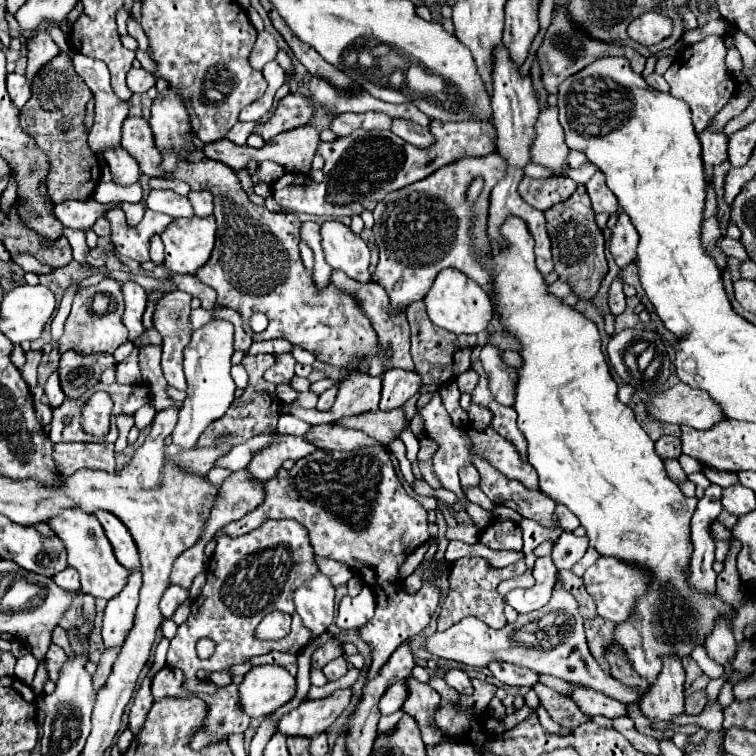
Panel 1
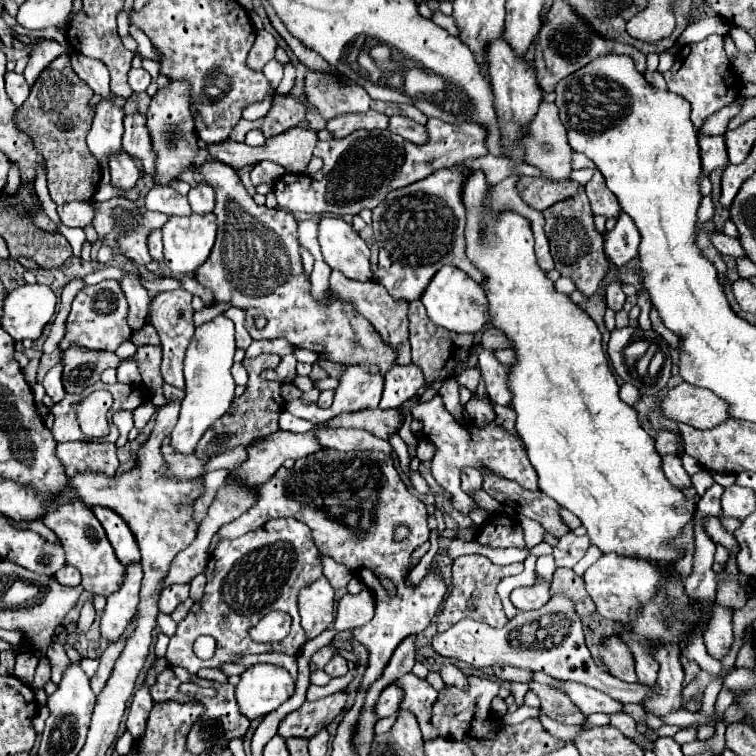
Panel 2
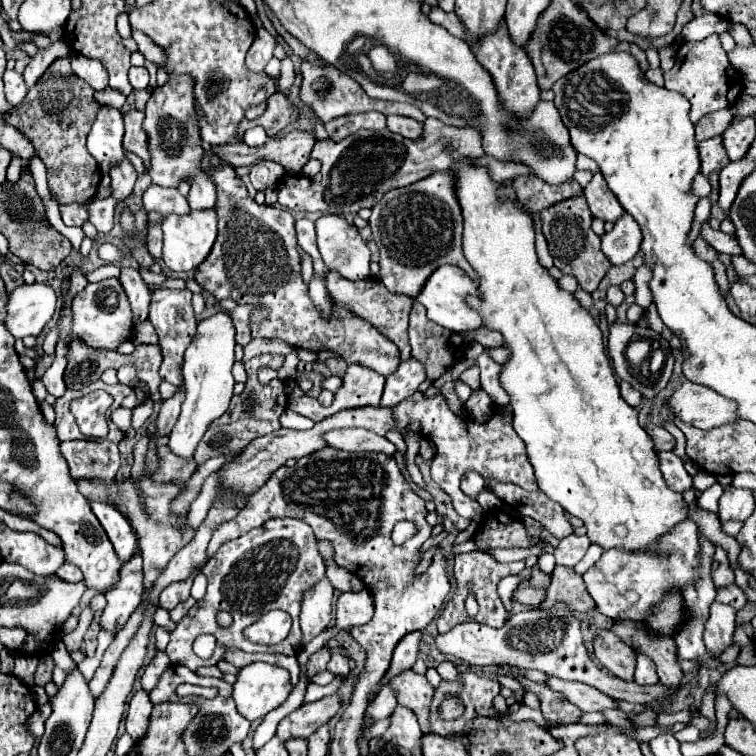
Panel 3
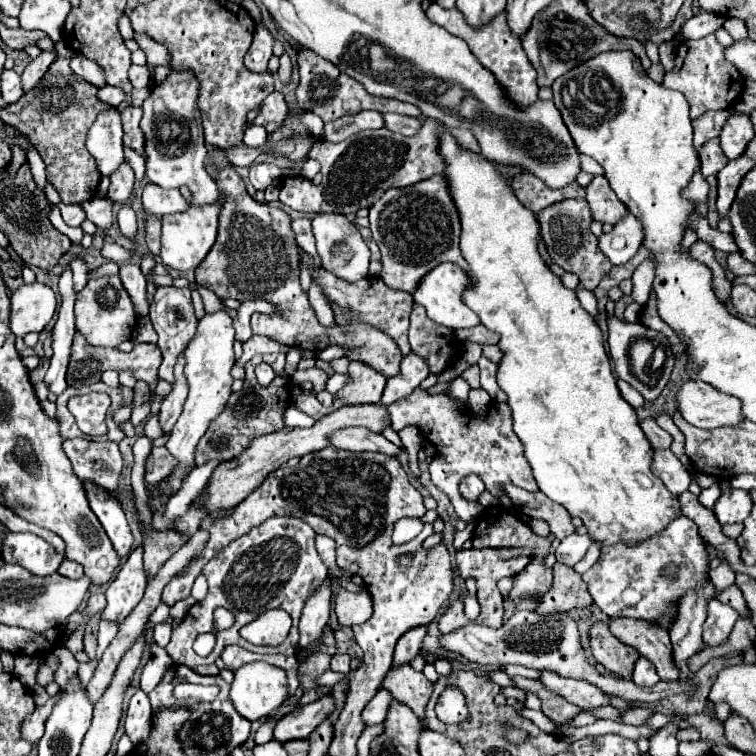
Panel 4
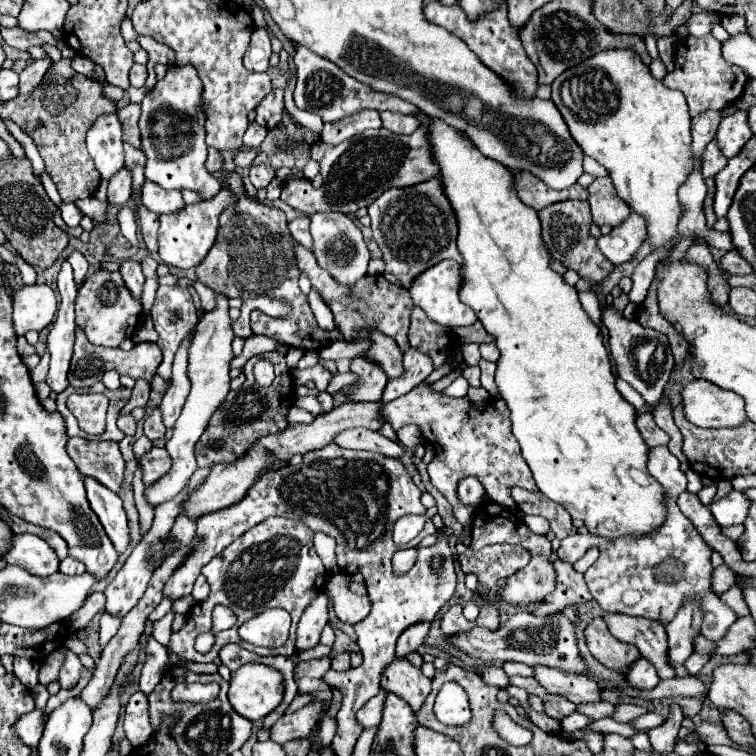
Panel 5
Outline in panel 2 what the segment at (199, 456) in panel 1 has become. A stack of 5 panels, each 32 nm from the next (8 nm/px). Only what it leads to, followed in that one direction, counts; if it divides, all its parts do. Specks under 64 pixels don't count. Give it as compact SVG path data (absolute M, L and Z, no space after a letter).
M162 446L162 454L164 460L168 464L168 472L170 476L180 476L180 478L196 478L206 470L208 460L214 456L212 452L206 452L202 458L198 458L196 452L190 454L182 454L182 452L174 452L172 446Z

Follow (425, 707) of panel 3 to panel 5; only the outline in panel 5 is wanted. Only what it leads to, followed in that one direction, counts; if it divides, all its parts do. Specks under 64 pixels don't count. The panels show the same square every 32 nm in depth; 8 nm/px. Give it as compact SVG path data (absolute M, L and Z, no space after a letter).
M400 658L392 660L392 664L382 674L380 684L384 690L402 696L402 700L406 700L414 712L422 708L426 696L432 690L432 682L408 660L400 660Z

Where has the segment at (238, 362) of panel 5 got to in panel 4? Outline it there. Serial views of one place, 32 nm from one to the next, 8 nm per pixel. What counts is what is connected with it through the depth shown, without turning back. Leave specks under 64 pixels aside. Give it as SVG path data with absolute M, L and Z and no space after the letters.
M252 336L252 340L244 344L244 354L238 360L238 364L244 366L254 354L266 354L266 352L282 352L282 354L286 354L286 352L290 352L290 346L280 344L280 342L276 342L272 338L266 338L266 336Z

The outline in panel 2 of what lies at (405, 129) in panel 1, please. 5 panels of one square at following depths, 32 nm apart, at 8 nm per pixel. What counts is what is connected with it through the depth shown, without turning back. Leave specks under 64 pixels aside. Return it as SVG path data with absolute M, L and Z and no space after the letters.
M392 116L390 118L390 132L402 136L404 140L410 140L414 144L426 144L426 126L420 126L418 122L402 116Z

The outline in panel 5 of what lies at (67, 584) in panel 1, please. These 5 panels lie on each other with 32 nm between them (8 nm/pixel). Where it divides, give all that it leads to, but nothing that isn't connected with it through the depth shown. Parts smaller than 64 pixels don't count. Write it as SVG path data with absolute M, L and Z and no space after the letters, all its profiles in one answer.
M68 556L68 558L64 558L64 560L60 562L60 570L62 570L62 574L68 574L68 576L78 576L78 574L82 574L82 572L84 572L84 564Z

